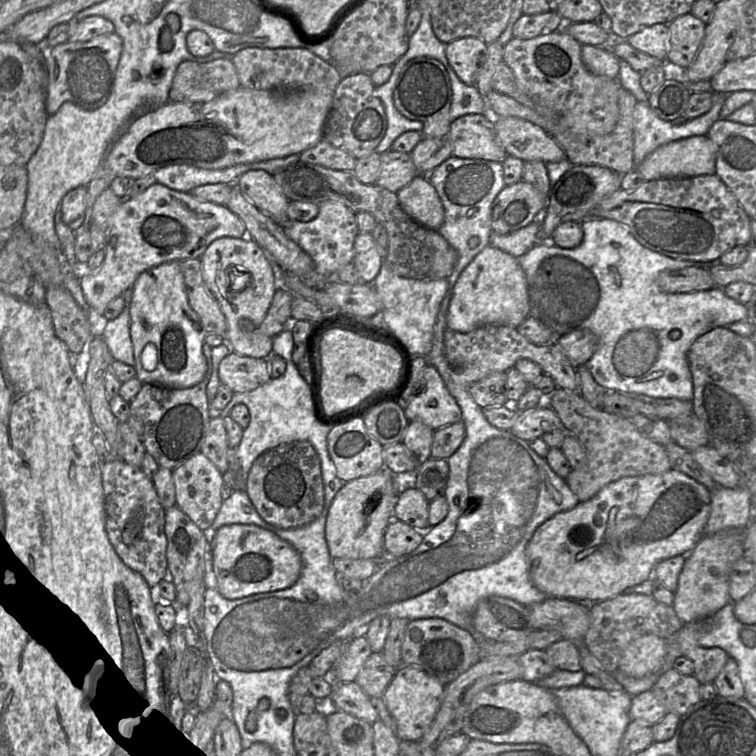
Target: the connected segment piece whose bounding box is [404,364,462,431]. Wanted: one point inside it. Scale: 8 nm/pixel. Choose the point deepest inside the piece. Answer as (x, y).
(434, 406)

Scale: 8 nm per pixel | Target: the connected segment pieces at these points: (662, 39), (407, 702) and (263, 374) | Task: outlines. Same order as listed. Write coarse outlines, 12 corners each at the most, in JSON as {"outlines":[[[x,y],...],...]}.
{"outlines":[[[655,24],[628,43],[667,61],[669,24]],[[416,667],[396,670],[382,698],[399,739],[419,741],[445,685]],[[231,351],[218,366],[234,393],[271,378],[268,359]]]}

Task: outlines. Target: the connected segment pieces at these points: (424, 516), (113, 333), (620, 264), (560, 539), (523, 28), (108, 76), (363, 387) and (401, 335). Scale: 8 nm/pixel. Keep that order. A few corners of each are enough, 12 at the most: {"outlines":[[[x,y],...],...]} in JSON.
{"outlines":[[[410,487],[394,516],[419,531],[430,527],[429,502]],[[130,301],[102,334],[113,358],[135,367]],[[585,219],[571,249],[539,221],[489,245],[517,258],[529,317],[589,330],[603,389],[693,401],[691,345],[748,321],[709,269]],[[623,477],[537,527],[547,596],[595,603],[686,560],[711,491]],[[555,9],[523,14],[513,38],[528,40],[563,31]],[[112,32],[45,50],[45,108],[105,104],[122,38]],[[339,328],[320,342],[328,414],[397,390],[391,346]],[[383,261],[375,316],[415,356],[432,348],[447,279],[401,277]]]}

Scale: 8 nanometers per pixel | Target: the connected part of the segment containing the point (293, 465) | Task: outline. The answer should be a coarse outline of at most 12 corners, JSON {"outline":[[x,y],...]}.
{"outline":[[308,441],[258,456],[245,490],[261,518],[303,527],[324,507]]}

